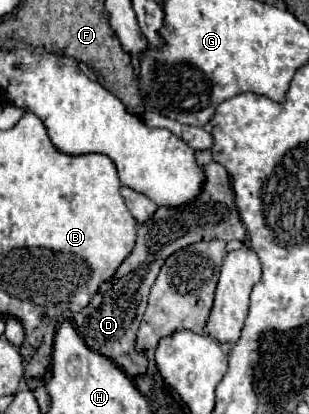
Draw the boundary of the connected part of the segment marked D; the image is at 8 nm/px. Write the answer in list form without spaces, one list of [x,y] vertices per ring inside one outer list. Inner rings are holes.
[[[209,162],[207,166],[203,166],[203,174],[205,174],[205,182],[201,186],[199,196],[193,202],[177,206],[177,208],[159,206],[157,212],[147,222],[137,224],[137,242],[135,242],[133,252],[123,260],[123,264],[113,274],[113,278],[109,278],[105,284],[101,284],[99,292],[91,298],[91,302],[85,310],[81,310],[77,314],[63,312],[49,324],[41,346],[33,354],[31,362],[25,366],[25,378],[43,378],[43,374],[51,366],[55,328],[57,328],[57,322],[63,318],[71,320],[77,326],[77,332],[81,334],[81,338],[85,340],[85,344],[91,350],[113,360],[127,376],[135,378],[139,374],[145,374],[147,356],[143,352],[137,352],[135,338],[137,338],[137,328],[139,328],[145,308],[147,308],[151,286],[155,284],[165,260],[173,252],[177,252],[189,244],[195,244],[195,242],[215,240],[215,238],[219,238],[223,242],[245,240],[245,226],[239,220],[239,212],[233,202],[231,182],[229,182],[225,168],[217,162]]]

